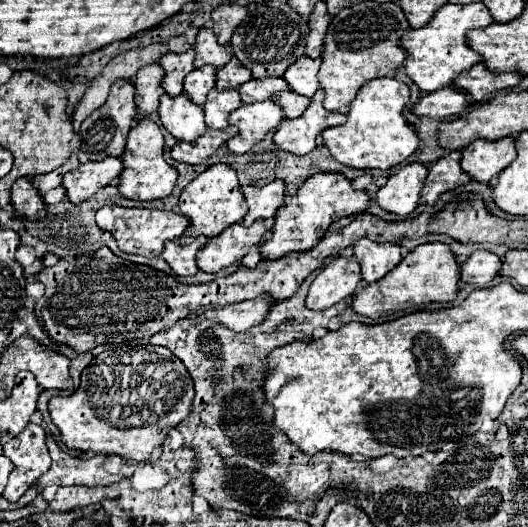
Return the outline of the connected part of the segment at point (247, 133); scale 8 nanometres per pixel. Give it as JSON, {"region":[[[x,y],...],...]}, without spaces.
{"region":[[[271,101],[241,105],[229,115],[229,125],[235,125],[239,133],[227,141],[231,153],[247,153],[255,143],[259,143],[277,123],[283,119],[283,111]]]}

